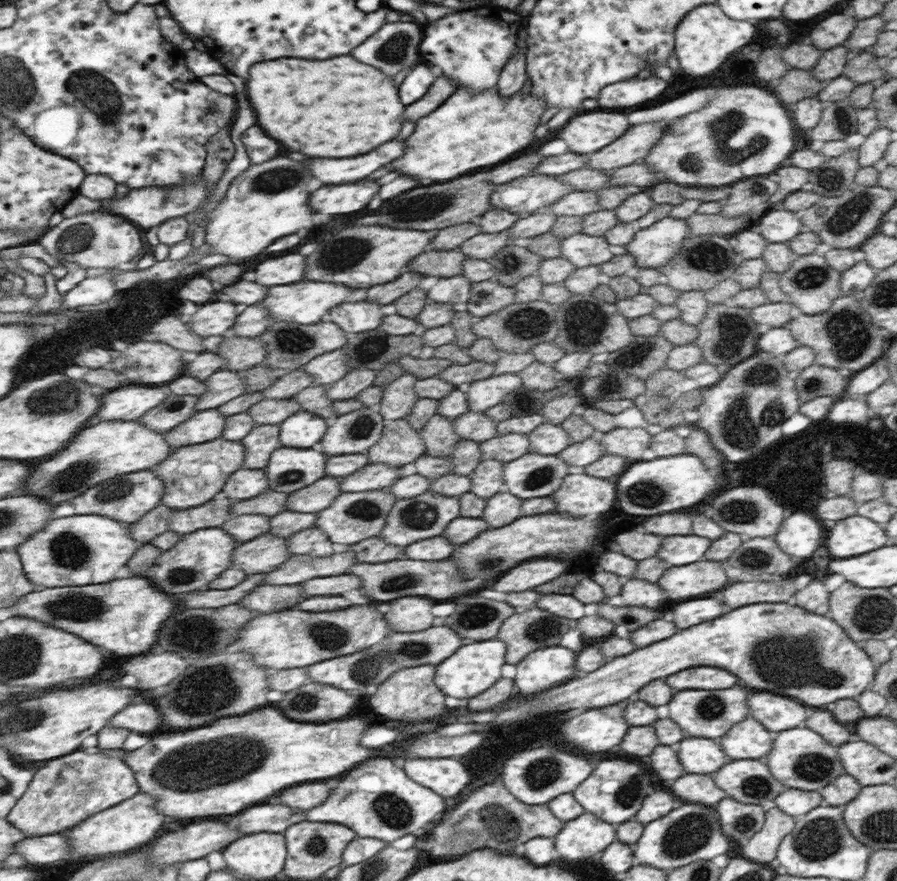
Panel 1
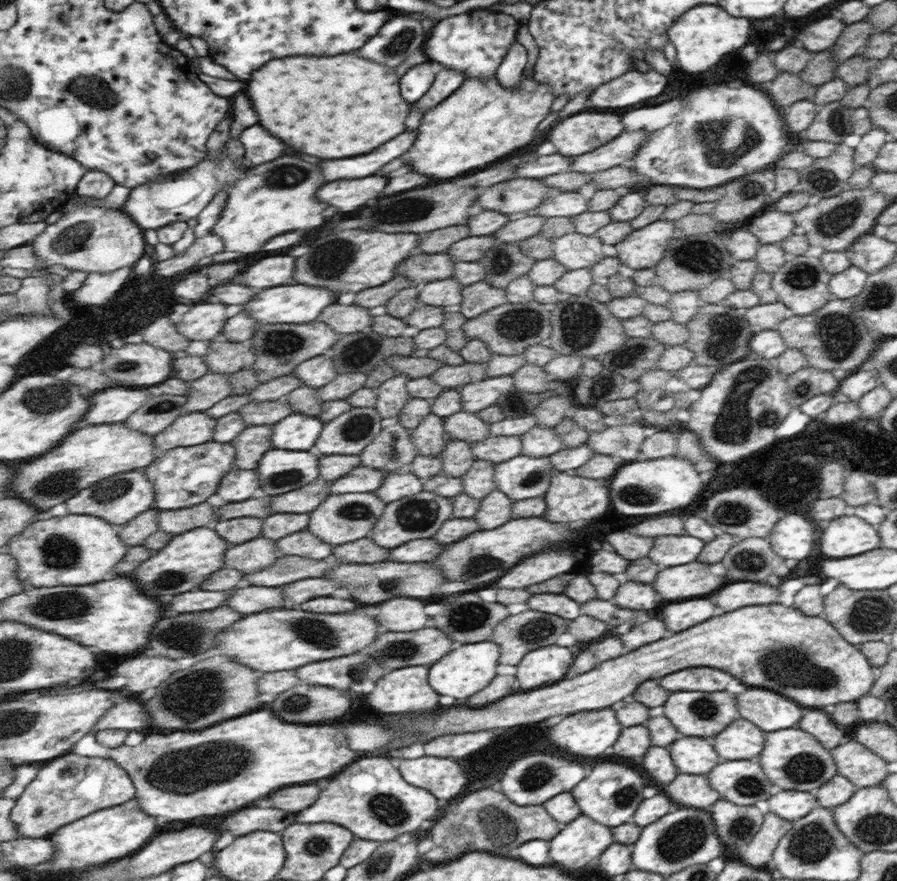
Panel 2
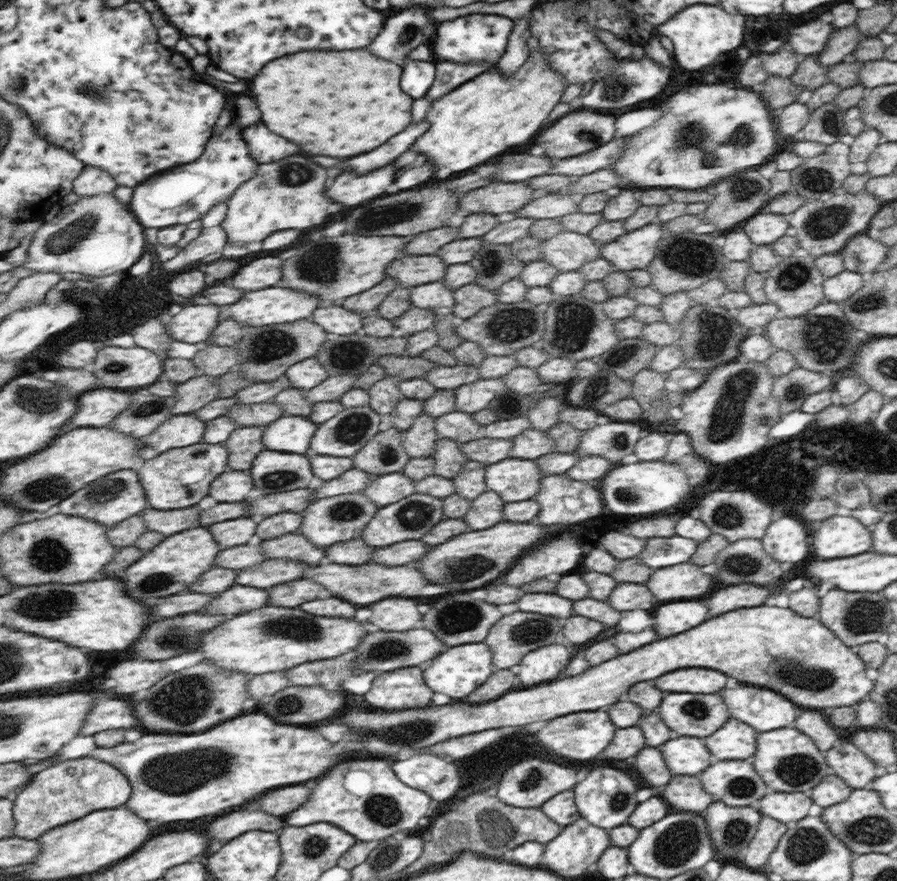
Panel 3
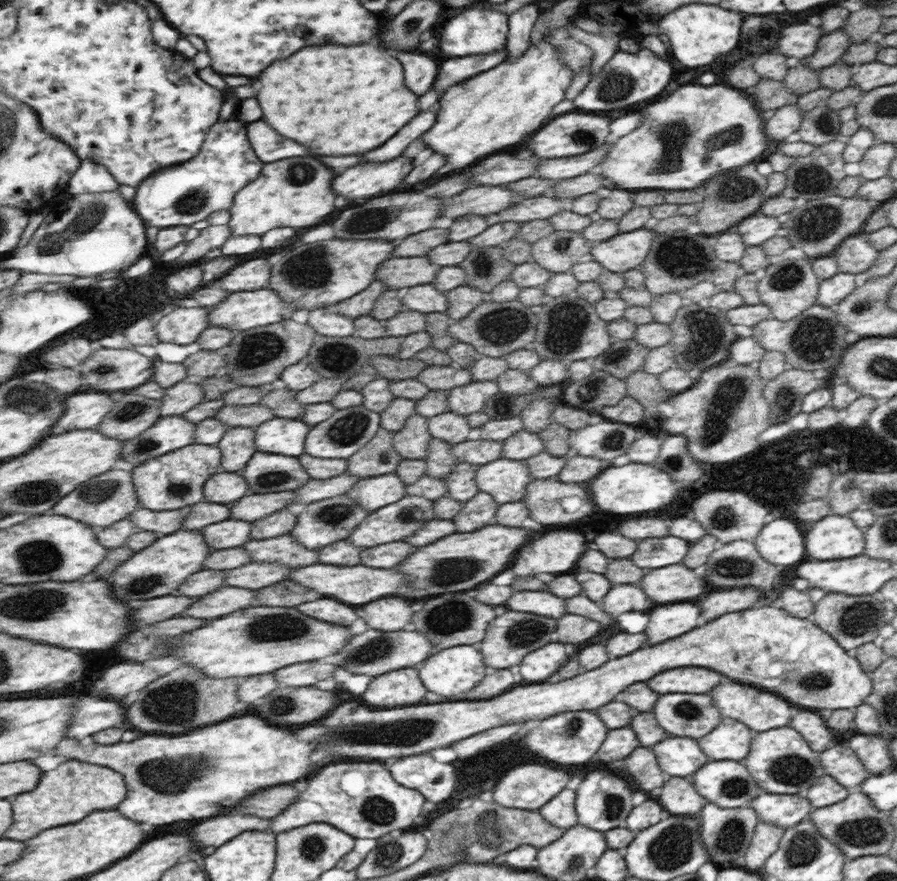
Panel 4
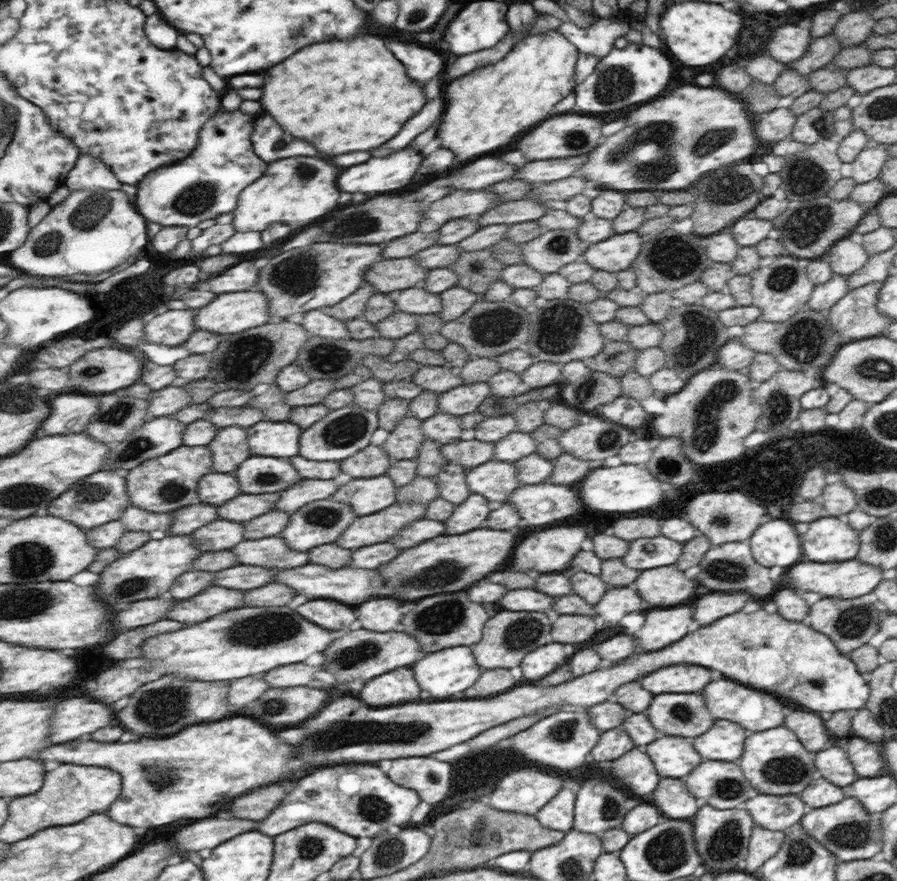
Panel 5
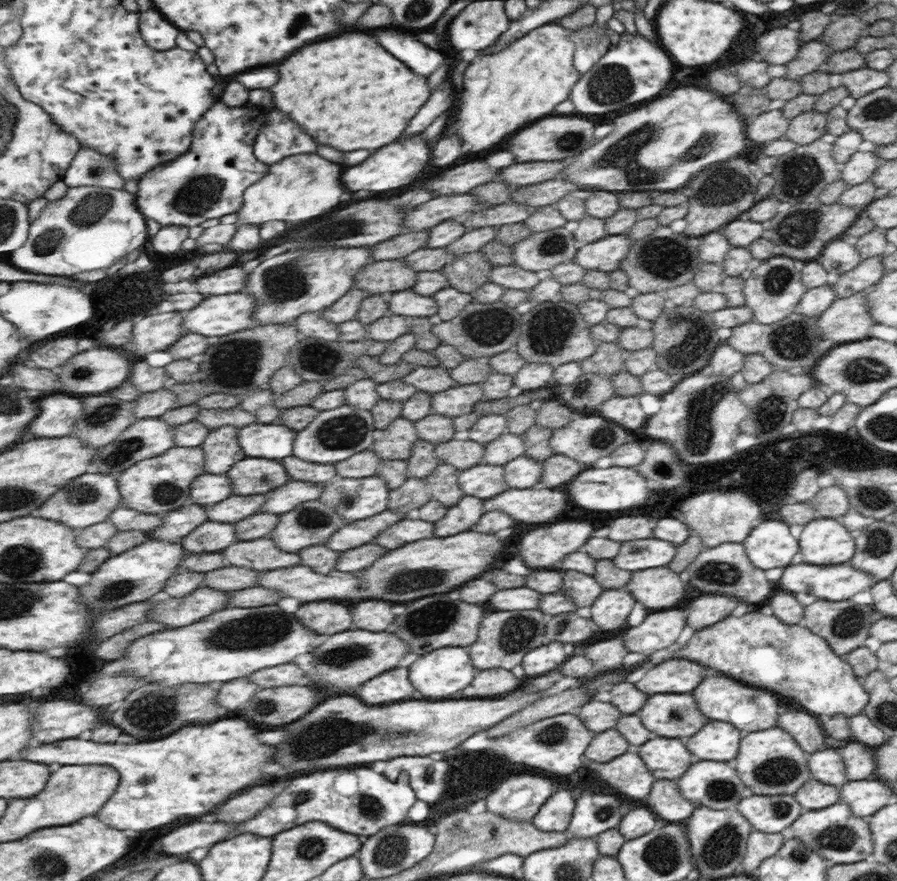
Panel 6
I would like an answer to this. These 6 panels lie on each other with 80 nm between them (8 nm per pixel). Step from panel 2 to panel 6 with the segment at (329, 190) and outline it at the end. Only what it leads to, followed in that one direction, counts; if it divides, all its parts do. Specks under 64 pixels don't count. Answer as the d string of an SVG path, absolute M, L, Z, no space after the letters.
M415 134L415 138L409 138L405 142L395 142L389 144L387 148L375 152L373 156L369 156L363 164L353 166L345 172L343 182L349 190L357 192L357 190L371 190L371 192L385 192L385 190L395 190L401 186L411 184L427 166L427 162L431 160L431 150L423 138L423 134Z

